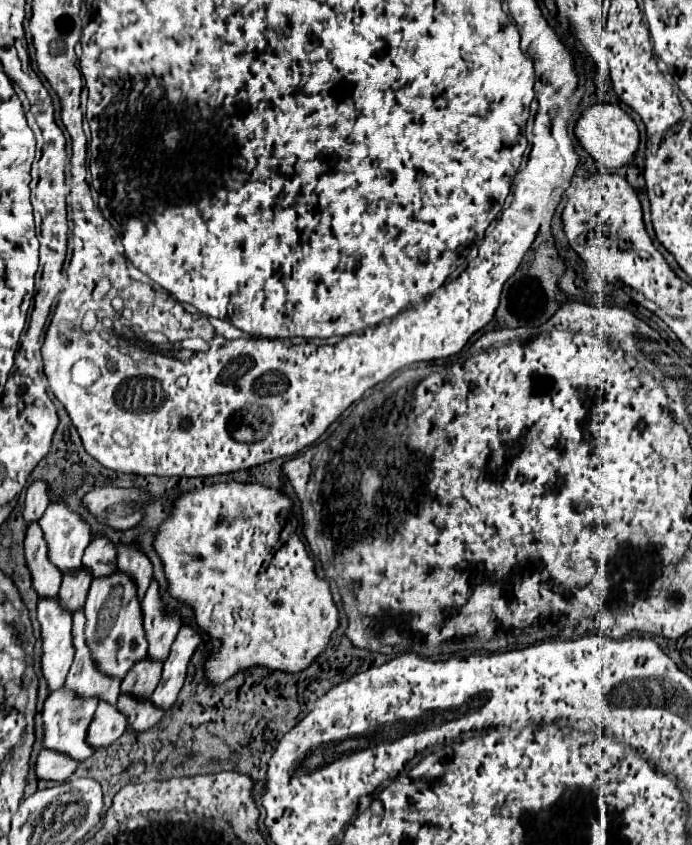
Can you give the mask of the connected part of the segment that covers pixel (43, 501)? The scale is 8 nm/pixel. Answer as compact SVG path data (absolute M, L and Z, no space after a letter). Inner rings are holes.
M43 480L33 482L27 488L27 498L25 498L25 510L23 510L25 526L29 526L31 522L39 522L39 518L43 516L43 510L47 510L47 506L49 506L47 484Z

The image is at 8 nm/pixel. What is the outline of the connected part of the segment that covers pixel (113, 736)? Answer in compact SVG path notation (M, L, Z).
M99 702L95 716L91 720L91 726L87 728L87 742L99 748L111 746L123 732L127 730L127 718L117 712L115 706L107 702Z

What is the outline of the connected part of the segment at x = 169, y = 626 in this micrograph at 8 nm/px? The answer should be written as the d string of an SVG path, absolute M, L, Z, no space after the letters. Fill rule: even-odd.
M153 580L145 598L143 598L143 630L147 634L147 656L153 662L165 662L169 656L171 644L179 632L179 616L167 614L163 610L163 602L157 590L157 582Z

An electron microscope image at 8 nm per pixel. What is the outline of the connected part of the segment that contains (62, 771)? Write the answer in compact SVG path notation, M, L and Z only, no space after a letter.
M41 750L35 762L35 776L37 780L53 780L53 782L65 782L71 778L71 774L77 770L79 762L57 754L53 750Z

